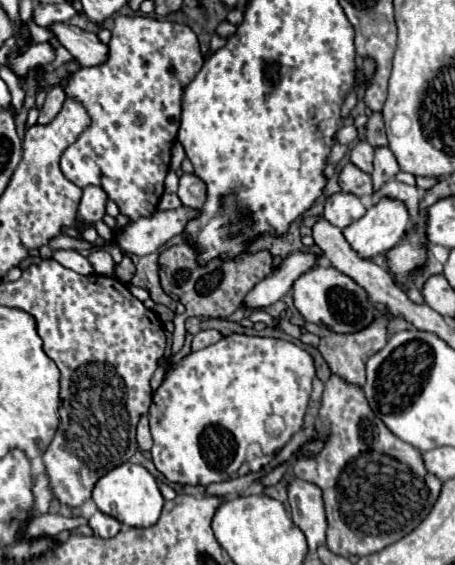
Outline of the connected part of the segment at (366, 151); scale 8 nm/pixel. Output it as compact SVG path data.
M357 141L353 145L353 149L351 149L349 159L361 171L365 171L365 173L371 173L373 171L373 147L367 141Z

